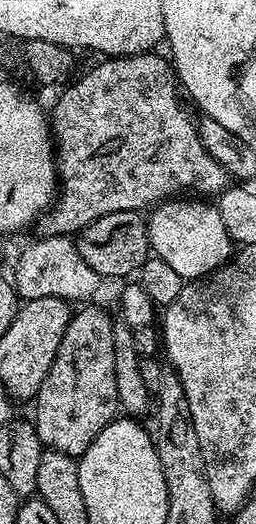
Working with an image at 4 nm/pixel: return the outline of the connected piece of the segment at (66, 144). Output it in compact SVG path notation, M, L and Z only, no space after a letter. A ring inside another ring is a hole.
M147 53L144 55L106 57L98 62L102 63L96 64L87 75L80 76L78 80L75 78L73 82L66 85L71 85L71 87L63 86L61 88L61 90L63 89L62 96L55 101L54 112L51 110L48 115L48 122L52 132L52 142L56 148L60 190L57 192L56 198L49 210L37 220L36 228L38 227L39 231L37 234L42 237L54 235L70 237L75 233L80 233L88 225L92 225L92 221L96 221L100 217L108 217L108 213L124 213L125 211L142 213L171 197L177 196L179 193L193 193L198 197L217 197L221 195L228 186L226 170L216 161L212 161L212 157L206 152L198 136L197 122L195 122L193 118L190 120L189 113L182 108L182 103L178 100L179 88L175 83L176 76L173 66L171 66L167 60L165 63L165 61L158 56L158 53Z

